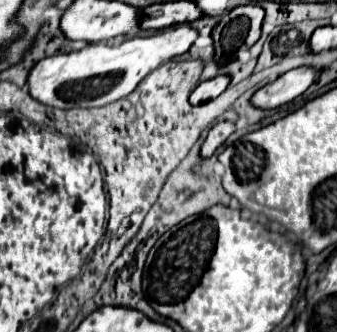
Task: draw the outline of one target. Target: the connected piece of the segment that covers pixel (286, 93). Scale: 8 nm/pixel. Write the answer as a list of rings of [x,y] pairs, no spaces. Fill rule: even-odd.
[[[311,67],[291,69],[273,83],[267,83],[261,89],[257,89],[249,103],[257,109],[275,109],[279,105],[285,105],[299,97],[315,81],[315,75],[317,71]]]

